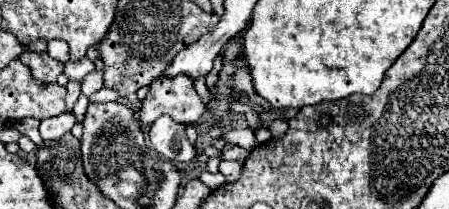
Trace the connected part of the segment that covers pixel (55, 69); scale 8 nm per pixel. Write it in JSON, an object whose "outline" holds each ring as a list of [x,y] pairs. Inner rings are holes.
{"outline":[[[24,50],[20,60],[32,70],[36,80],[42,82],[56,82],[58,74],[62,74],[64,64],[60,60],[54,60],[48,56],[48,52],[32,52],[32,50]]]}

